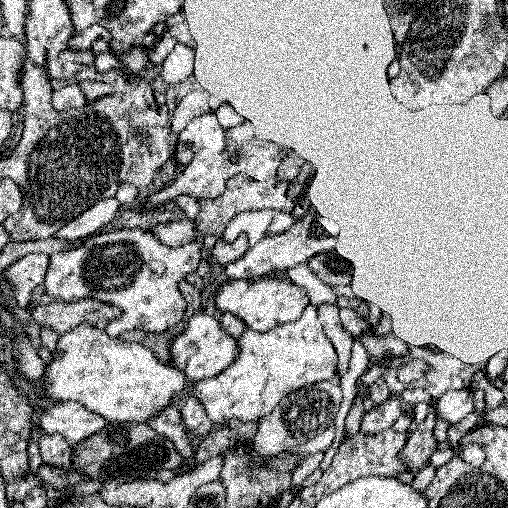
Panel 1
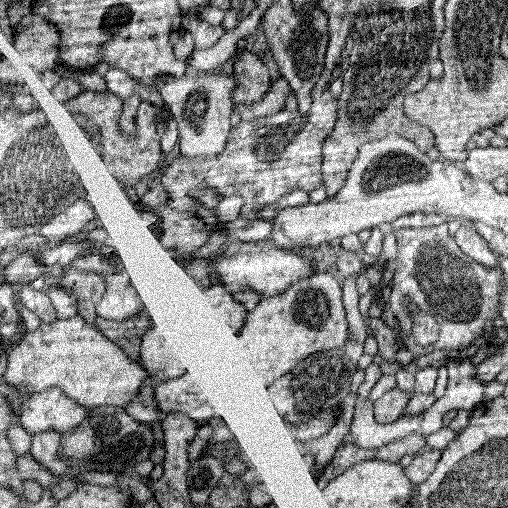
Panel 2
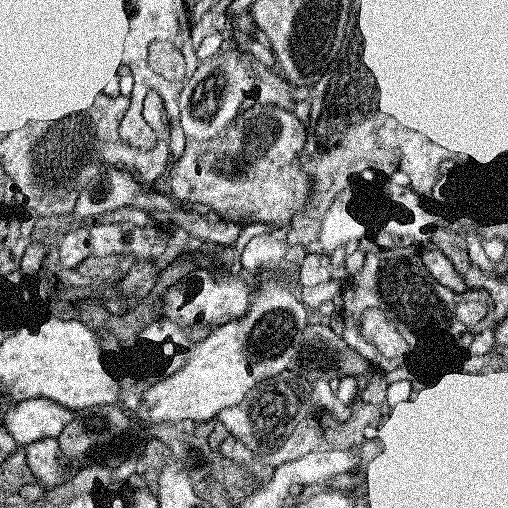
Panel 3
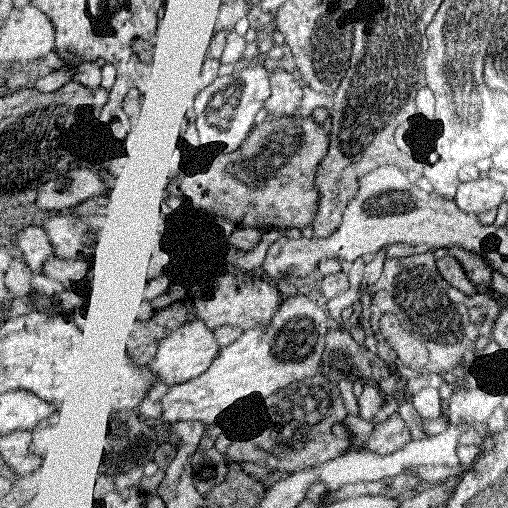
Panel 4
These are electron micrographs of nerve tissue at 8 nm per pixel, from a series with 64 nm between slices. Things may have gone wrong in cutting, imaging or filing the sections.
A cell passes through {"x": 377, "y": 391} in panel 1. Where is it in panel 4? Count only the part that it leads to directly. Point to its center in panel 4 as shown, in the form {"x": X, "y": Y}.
{"x": 410, "y": 415}

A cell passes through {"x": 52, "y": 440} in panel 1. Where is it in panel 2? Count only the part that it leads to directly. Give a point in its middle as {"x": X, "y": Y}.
{"x": 45, "y": 448}

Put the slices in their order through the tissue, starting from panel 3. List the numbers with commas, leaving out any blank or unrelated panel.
3, 4, 2, 1

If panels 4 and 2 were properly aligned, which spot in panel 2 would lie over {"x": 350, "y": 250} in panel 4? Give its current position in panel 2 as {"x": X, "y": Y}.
{"x": 364, "y": 218}

